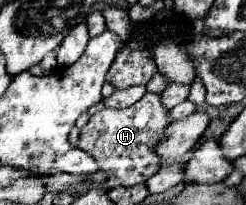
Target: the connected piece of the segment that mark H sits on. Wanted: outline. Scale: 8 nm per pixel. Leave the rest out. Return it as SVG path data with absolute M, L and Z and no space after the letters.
M145 93L135 105L127 109L103 109L91 115L89 123L81 129L81 137L77 147L89 153L107 173L107 189L111 187L131 187L137 183L145 183L151 175L155 175L161 167L161 159L157 155L157 145L163 139L163 129L171 123L171 115L167 107L163 107L161 97L155 93Z

